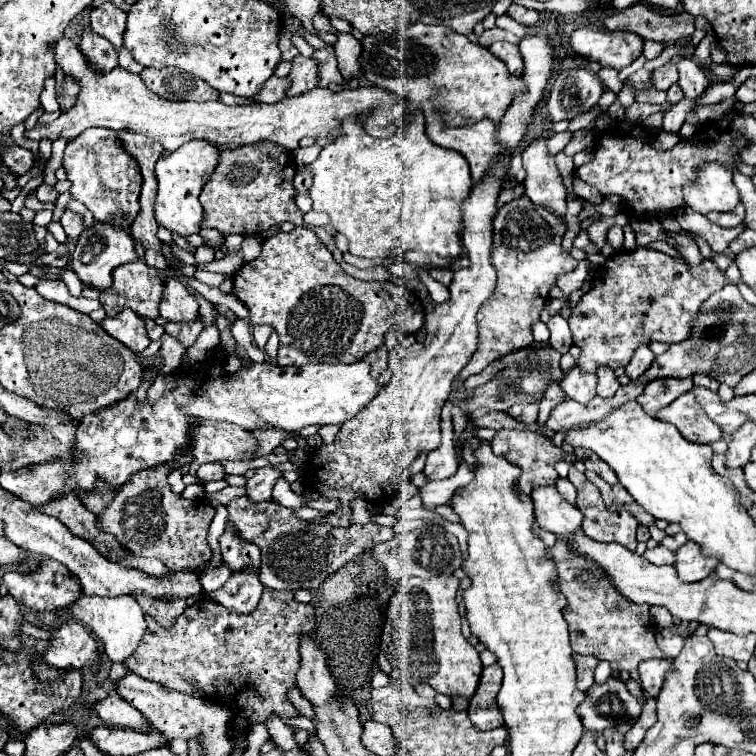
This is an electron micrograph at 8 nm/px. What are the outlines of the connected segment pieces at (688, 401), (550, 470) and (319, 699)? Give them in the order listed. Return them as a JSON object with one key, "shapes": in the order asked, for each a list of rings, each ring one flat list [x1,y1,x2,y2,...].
{"shapes":[[[688,392,684,396,678,396,672,404,668,404,662,412,658,412,658,418,664,422,674,424,684,438,698,444,710,444,714,440,722,438,720,426,716,426,706,412,696,404,694,396]],[[498,430,496,438,492,440,492,450,496,454,504,454,512,464,522,468,520,476,520,492,530,494,534,486,552,486,556,484,556,470,554,464,560,460,566,460,566,452,552,444,550,438,546,438,542,432,530,432,530,430]],[[300,636,300,670,296,674,296,682,300,684,302,696,308,698,312,704,326,704,328,700,336,698,338,688,330,678,326,656,314,644,312,636]]]}

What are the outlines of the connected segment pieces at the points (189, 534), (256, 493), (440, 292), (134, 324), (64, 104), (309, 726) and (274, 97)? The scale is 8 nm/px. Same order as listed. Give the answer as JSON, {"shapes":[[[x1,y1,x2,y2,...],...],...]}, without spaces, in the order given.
{"shapes":[[[160,466,132,476,130,484,124,484,112,504,96,518,96,526,98,530,112,534,116,542,134,556,158,558,174,572,196,572,212,558,208,528,216,510,210,506,208,498,186,500,182,494,172,492,166,482,168,474,170,468]],[[266,466,266,468,258,468,256,474,246,482,246,490,248,490,248,498,250,500,272,500,272,488,276,484,276,480,282,476,282,470,274,468,274,466]],[[413,266,419,272,420,281,426,286,429,296,436,304,445,302,450,297,448,287,433,279,426,270,419,266]],[[126,310,124,314,120,312,120,316,114,316,114,318,106,318,102,320,100,326,106,328,110,336,120,340,124,346,128,346,136,354,146,350,150,344,150,338,144,328,144,320,132,310]],[[64,76,64,84,60,86,60,94,56,96,62,112,68,112,74,104,76,104,76,96,78,96,78,82,72,76]],[[299,715,287,720,287,724,296,729,308,730,311,734,314,734,314,724,311,719]],[[272,76,272,78,264,84,262,92,260,92,256,98,258,98,260,102,278,102,280,98,284,98,284,96,286,96,288,88,290,88,290,82,288,82,286,78]]]}

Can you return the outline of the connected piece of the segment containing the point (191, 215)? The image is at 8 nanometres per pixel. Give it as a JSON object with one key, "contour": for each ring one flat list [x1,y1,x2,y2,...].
{"contour":[[188,142,176,152,162,156,156,162,156,180,158,180,158,196,154,206,154,218,160,226,168,228,172,234,178,234,182,238,190,234,200,232,200,222,204,220,204,210,198,202,200,188,208,182,208,176,212,174,212,168,216,166,218,148,208,142]]}

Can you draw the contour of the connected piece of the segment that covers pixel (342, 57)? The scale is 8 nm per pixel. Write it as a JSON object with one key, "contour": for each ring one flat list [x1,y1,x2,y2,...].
{"contour":[[338,34,338,42,334,44,336,58,338,58,338,70,342,78,348,82,360,72,358,58,362,54,362,44,352,34]]}

